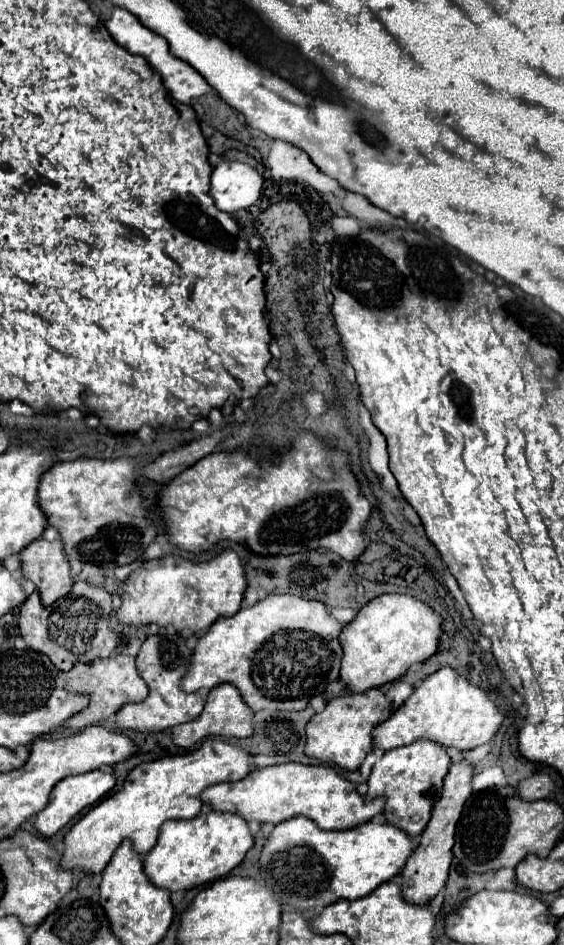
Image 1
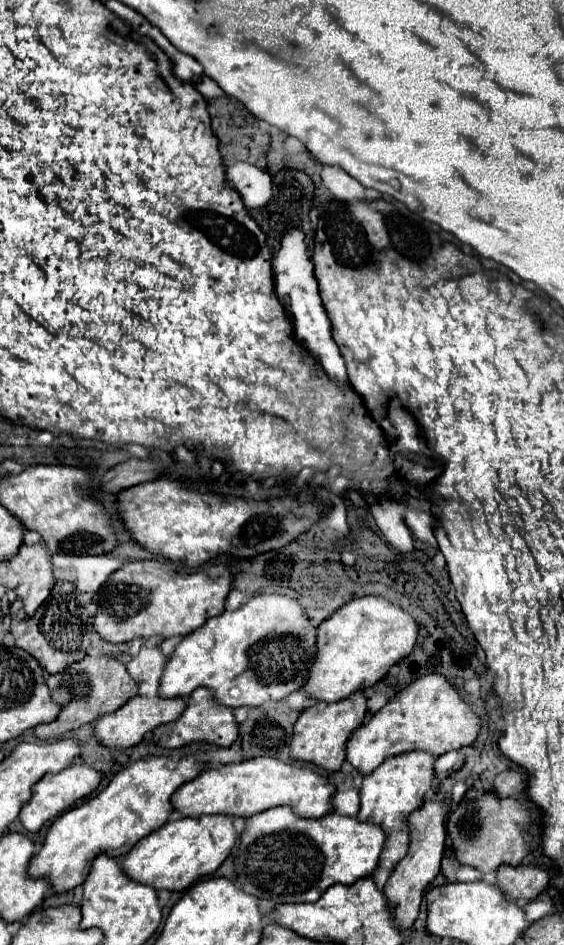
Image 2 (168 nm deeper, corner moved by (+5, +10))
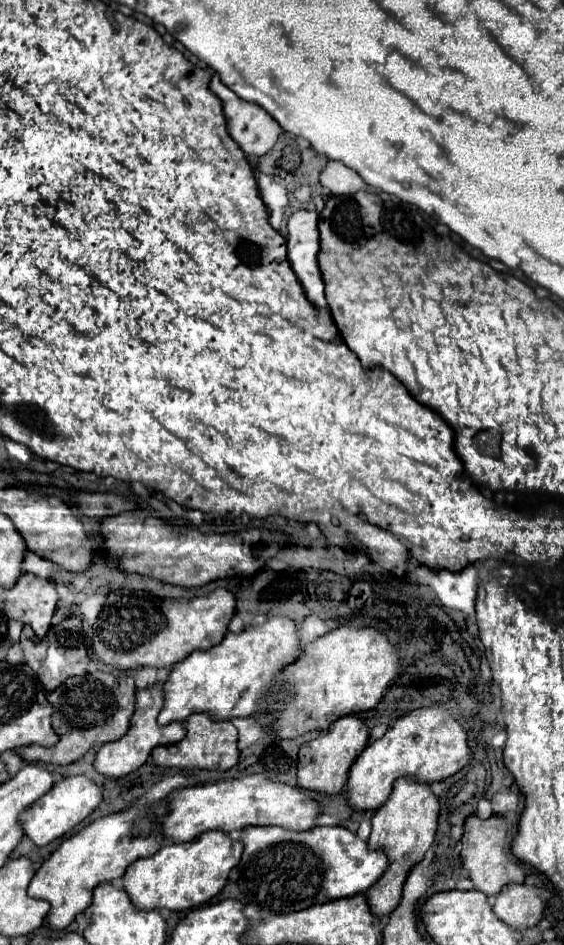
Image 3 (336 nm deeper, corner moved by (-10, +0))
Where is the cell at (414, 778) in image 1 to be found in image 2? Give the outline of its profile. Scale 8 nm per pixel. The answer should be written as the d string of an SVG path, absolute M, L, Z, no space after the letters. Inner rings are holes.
M408 751L396 757L388 757L372 773L368 773L360 787L360 821L372 821L386 831L386 847L380 857L380 867L392 871L396 863L406 855L410 843L408 815L418 809L424 801L426 791L432 789L434 781L434 761L436 757L428 751Z

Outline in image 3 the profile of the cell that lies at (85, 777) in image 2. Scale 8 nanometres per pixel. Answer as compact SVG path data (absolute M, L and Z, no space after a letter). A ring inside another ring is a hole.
M65 777L65 779L57 781L49 793L45 793L31 807L27 807L19 815L19 823L23 827L23 833L35 845L43 847L43 845L49 845L51 841L63 837L65 833L69 833L75 825L79 825L87 815L91 815L99 807L101 799L103 799L101 789L91 779L87 779L87 777Z

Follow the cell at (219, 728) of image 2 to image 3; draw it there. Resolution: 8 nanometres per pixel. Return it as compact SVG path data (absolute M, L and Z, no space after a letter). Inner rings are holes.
M195 713L185 721L185 737L175 745L155 747L151 751L153 763L159 767L177 767L177 769L209 769L209 771L227 771L239 759L237 749L237 729L231 721L211 721L205 713Z

